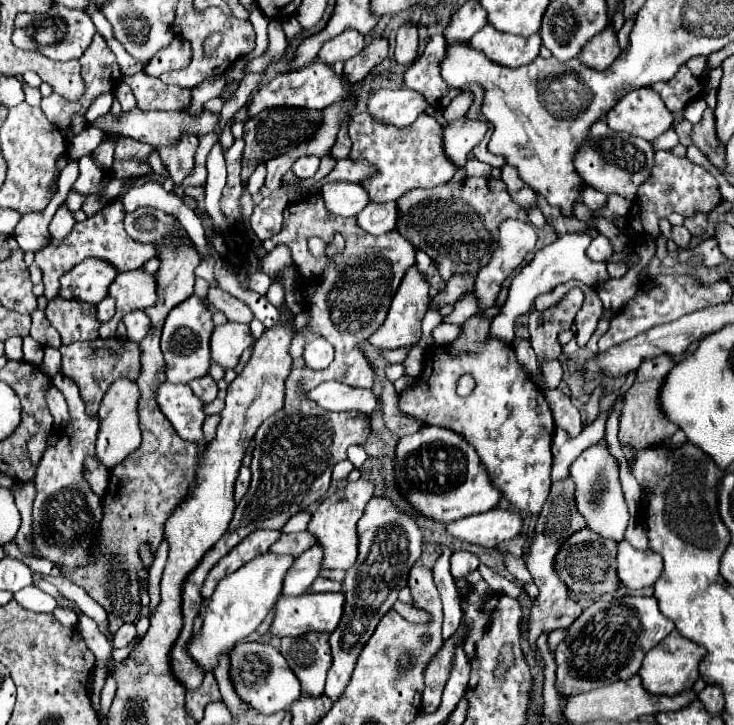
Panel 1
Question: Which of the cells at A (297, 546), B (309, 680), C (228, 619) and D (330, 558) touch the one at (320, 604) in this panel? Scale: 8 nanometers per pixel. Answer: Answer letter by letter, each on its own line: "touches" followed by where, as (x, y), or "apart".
A: apart
B: touches (305, 634)
C: touches (275, 602)
D: apart

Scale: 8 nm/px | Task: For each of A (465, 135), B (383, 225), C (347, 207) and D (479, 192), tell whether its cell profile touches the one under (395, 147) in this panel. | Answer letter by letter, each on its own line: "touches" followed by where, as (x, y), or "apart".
A: touches (445, 155)
B: touches (382, 203)
C: touches (365, 191)
D: touches (420, 187)

